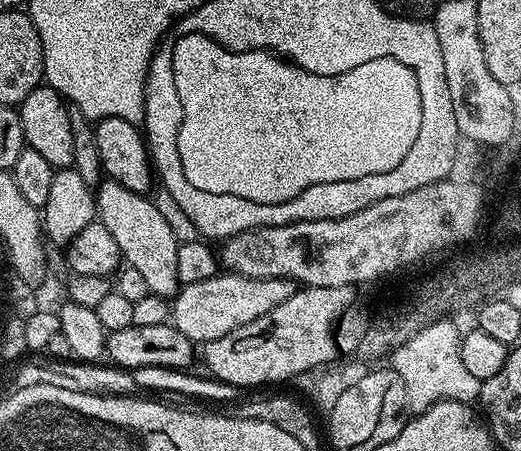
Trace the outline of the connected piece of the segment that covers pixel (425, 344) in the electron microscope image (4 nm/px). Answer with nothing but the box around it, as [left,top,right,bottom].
[390,318,481,414]

